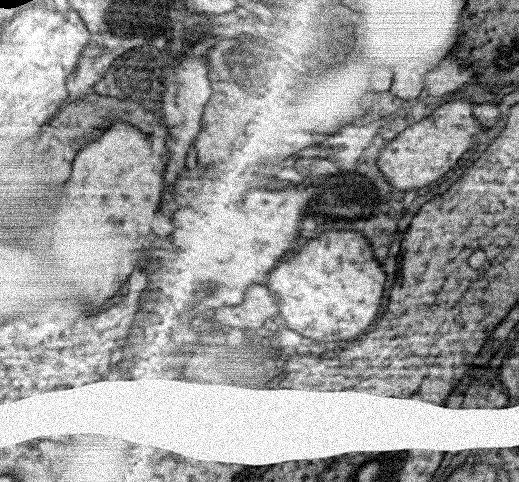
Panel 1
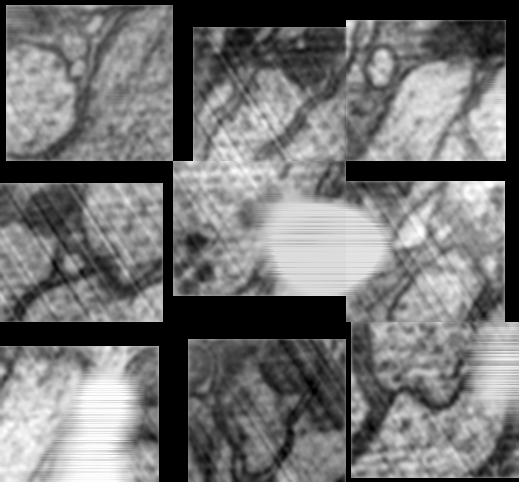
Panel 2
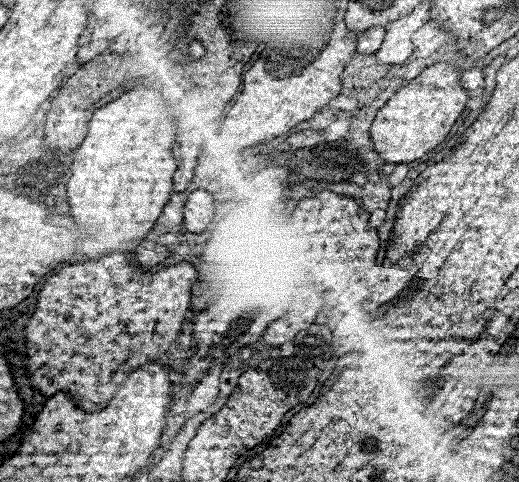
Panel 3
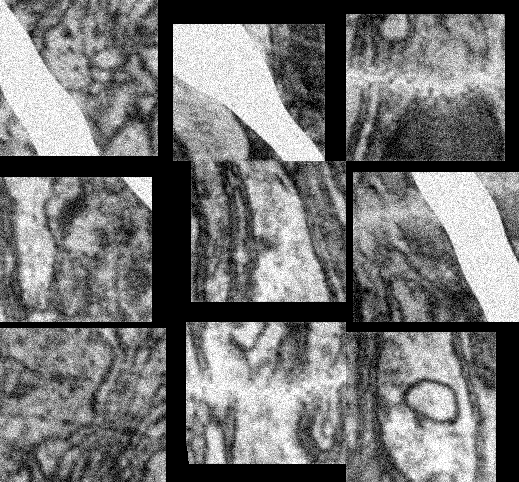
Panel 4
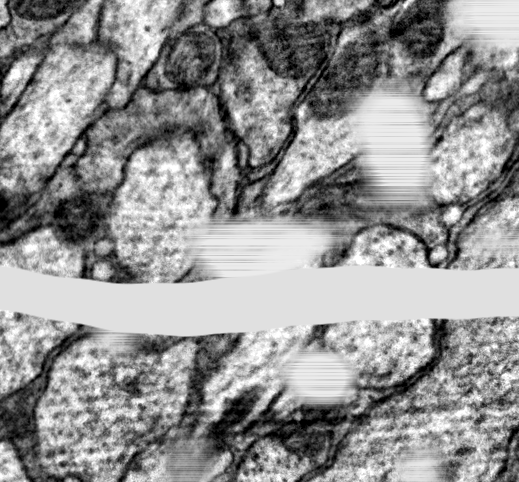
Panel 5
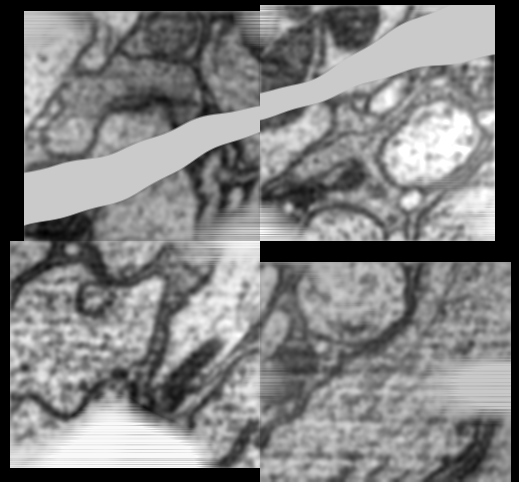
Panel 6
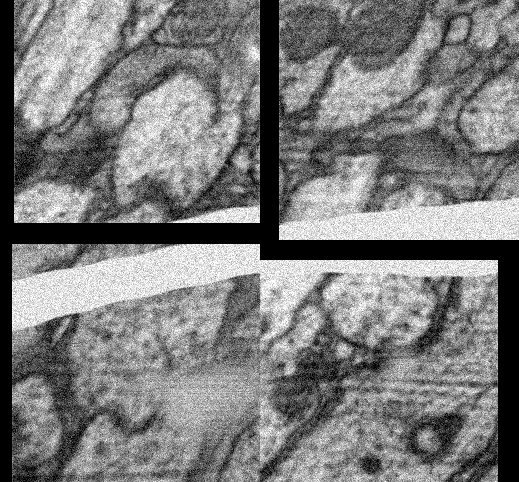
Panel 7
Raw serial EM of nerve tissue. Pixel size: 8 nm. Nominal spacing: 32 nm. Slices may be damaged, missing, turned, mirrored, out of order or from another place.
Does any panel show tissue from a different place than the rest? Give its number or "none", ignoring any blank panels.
4

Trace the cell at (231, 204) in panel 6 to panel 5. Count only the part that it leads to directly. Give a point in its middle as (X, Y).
(255, 191)

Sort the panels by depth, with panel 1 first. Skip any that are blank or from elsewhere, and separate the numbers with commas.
1, 7, 3, 2, 5, 6

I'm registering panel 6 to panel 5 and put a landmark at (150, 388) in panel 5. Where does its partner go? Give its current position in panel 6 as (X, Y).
(117, 318)

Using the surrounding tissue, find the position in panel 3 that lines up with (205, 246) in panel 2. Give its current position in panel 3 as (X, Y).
(379, 449)

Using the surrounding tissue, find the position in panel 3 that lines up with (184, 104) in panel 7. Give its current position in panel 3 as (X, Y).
(143, 121)

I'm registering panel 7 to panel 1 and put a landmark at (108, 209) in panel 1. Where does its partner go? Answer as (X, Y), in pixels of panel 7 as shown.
(168, 140)

